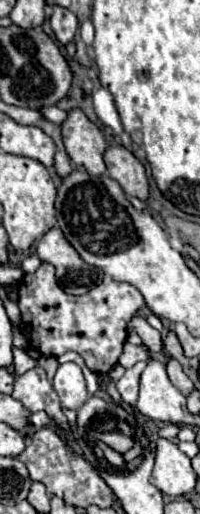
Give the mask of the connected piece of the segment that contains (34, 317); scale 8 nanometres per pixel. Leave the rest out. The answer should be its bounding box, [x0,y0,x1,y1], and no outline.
[18,262,146,374]

